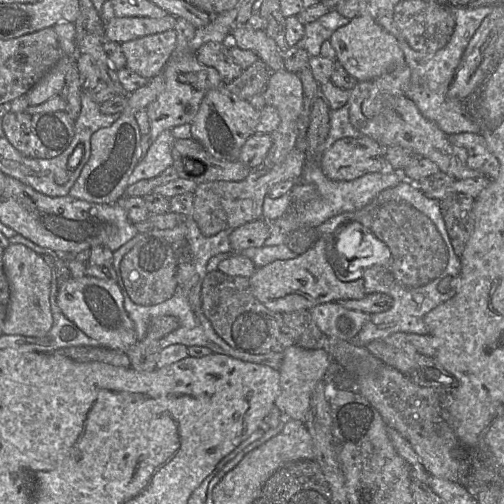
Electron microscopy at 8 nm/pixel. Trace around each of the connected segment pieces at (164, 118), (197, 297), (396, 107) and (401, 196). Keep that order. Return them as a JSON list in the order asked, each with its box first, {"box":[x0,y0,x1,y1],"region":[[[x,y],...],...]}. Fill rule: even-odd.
[{"box":[140,17,222,160],"region":[[[176,17],[173,30],[176,32],[176,46],[162,71],[164,88],[157,98],[146,107],[150,131],[141,136],[140,160],[145,157],[149,147],[161,132],[182,124],[191,124],[206,93],[222,85],[218,71],[212,67],[201,65],[196,59],[196,53],[189,49],[188,44],[194,37],[196,28],[187,20]]]},{"box":[113,217,247,361],"region":[[[190,217],[172,229],[153,229],[147,233],[137,233],[132,239],[113,252],[113,267],[117,275],[117,283],[124,298],[124,308],[129,318],[134,323],[137,340],[142,340],[147,331],[150,320],[157,316],[174,316],[179,321],[179,327],[163,337],[159,341],[160,349],[164,349],[172,344],[182,344],[189,346],[202,346],[209,348],[212,353],[224,354],[246,361],[247,352],[241,352],[228,345],[213,329],[210,321],[202,311],[201,303],[201,286],[207,273],[207,263],[211,257],[219,253],[232,251],[229,236],[234,229],[225,229],[213,236],[205,236],[201,233],[197,223]],[[153,235],[163,237],[173,247],[176,255],[177,266],[177,288],[175,293],[168,300],[151,306],[141,306],[133,303],[125,289],[124,282],[120,271],[120,263],[123,256],[132,249],[144,236]]]},{"box":[349,81,485,180],"region":[[[374,81],[358,82],[349,91],[349,118],[351,124],[363,135],[374,139],[383,147],[399,146],[417,157],[427,158],[434,162],[445,174],[455,180],[464,180],[485,176],[481,171],[468,167],[467,150],[453,145],[448,135],[445,134],[434,122],[426,119],[419,111],[416,104],[405,95],[391,95],[381,91]],[[380,96],[381,110],[373,117],[366,117],[362,112],[362,103],[367,98]]]},{"box":[316,179,461,347],"region":[[[407,179],[402,180],[394,187],[383,190],[363,208],[354,212],[344,212],[329,218],[317,226],[316,230],[318,238],[322,237],[326,240],[327,258],[341,281],[351,282],[363,279],[366,294],[385,293],[393,299],[393,305],[390,309],[370,314],[368,322],[350,340],[357,346],[366,347],[371,341],[385,339],[396,332],[418,335],[429,334],[424,321],[426,314],[453,298],[459,291],[461,285],[461,261],[460,257],[456,255],[448,235],[440,208],[440,201],[428,198],[416,184]],[[350,222],[361,224],[362,241],[356,257],[348,260],[338,253],[336,242],[341,228]],[[448,276],[451,276],[452,279],[446,284],[446,289],[440,292],[438,285]]]}]

